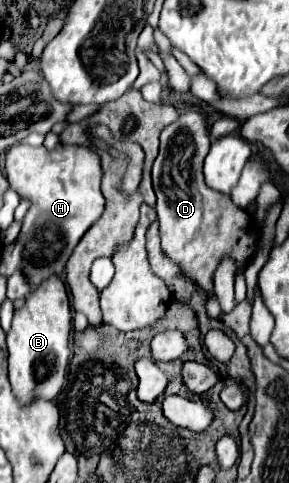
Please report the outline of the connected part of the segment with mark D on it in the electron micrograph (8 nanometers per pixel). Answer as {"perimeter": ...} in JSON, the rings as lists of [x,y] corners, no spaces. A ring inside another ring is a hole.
{"perimeter":[[[184,110],[180,114],[180,118],[172,126],[166,126],[160,136],[160,154],[152,166],[152,182],[154,182],[154,192],[158,196],[156,214],[158,214],[158,224],[160,224],[162,250],[172,262],[180,264],[180,272],[192,284],[196,284],[200,290],[204,290],[204,294],[208,296],[208,302],[206,302],[208,318],[220,318],[222,308],[214,294],[214,272],[224,256],[230,256],[236,262],[236,274],[244,272],[248,262],[262,248],[262,232],[258,228],[258,222],[246,210],[240,210],[222,192],[216,192],[206,186],[204,174],[202,174],[202,164],[204,164],[208,150],[210,150],[210,136],[208,136],[204,118],[194,110]]]}

